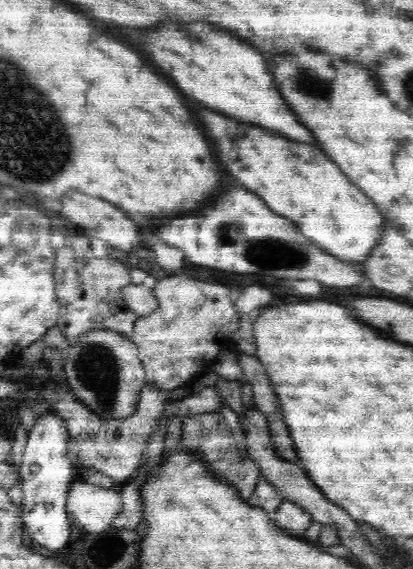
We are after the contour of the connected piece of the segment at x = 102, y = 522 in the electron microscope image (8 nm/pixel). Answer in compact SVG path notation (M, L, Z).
M84 477L82 480L72 482L67 498L67 512L70 516L72 515L72 519L78 525L82 525L88 533L100 533L112 526L112 521L122 513L122 507L124 507L120 492L88 484Z

